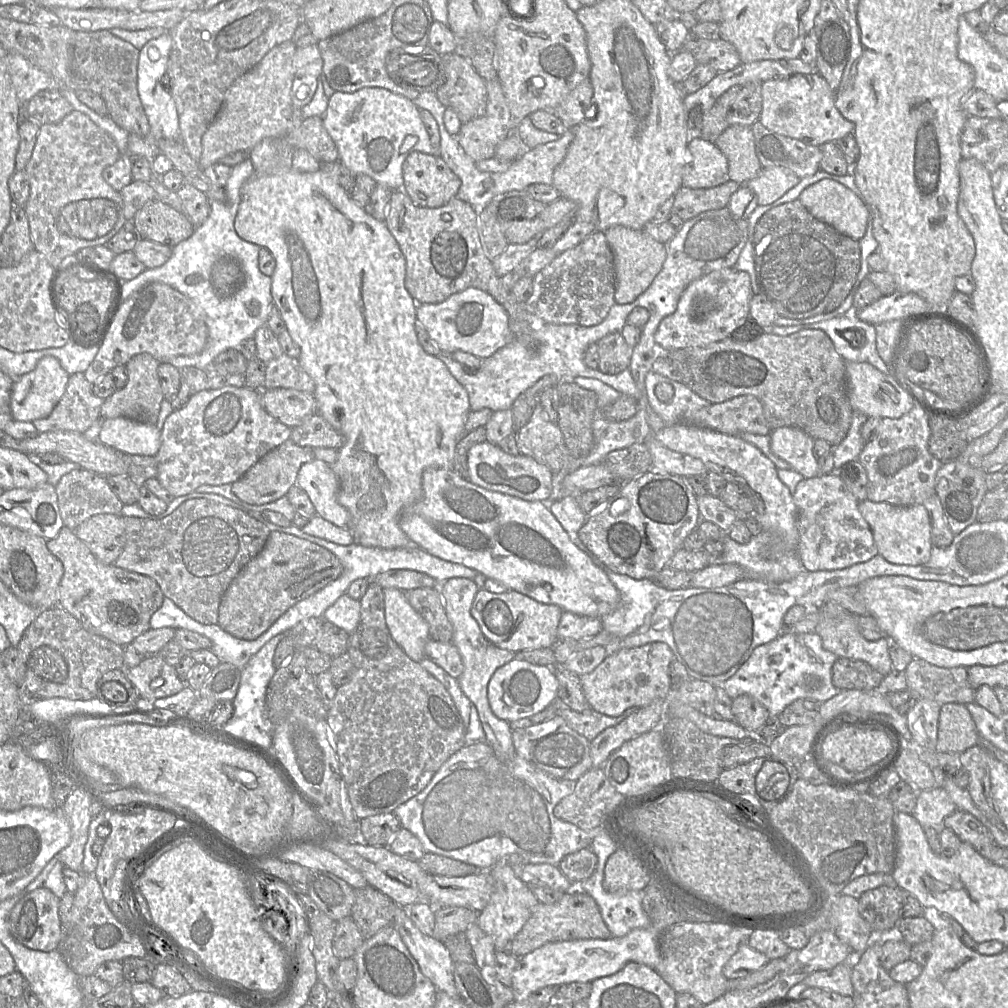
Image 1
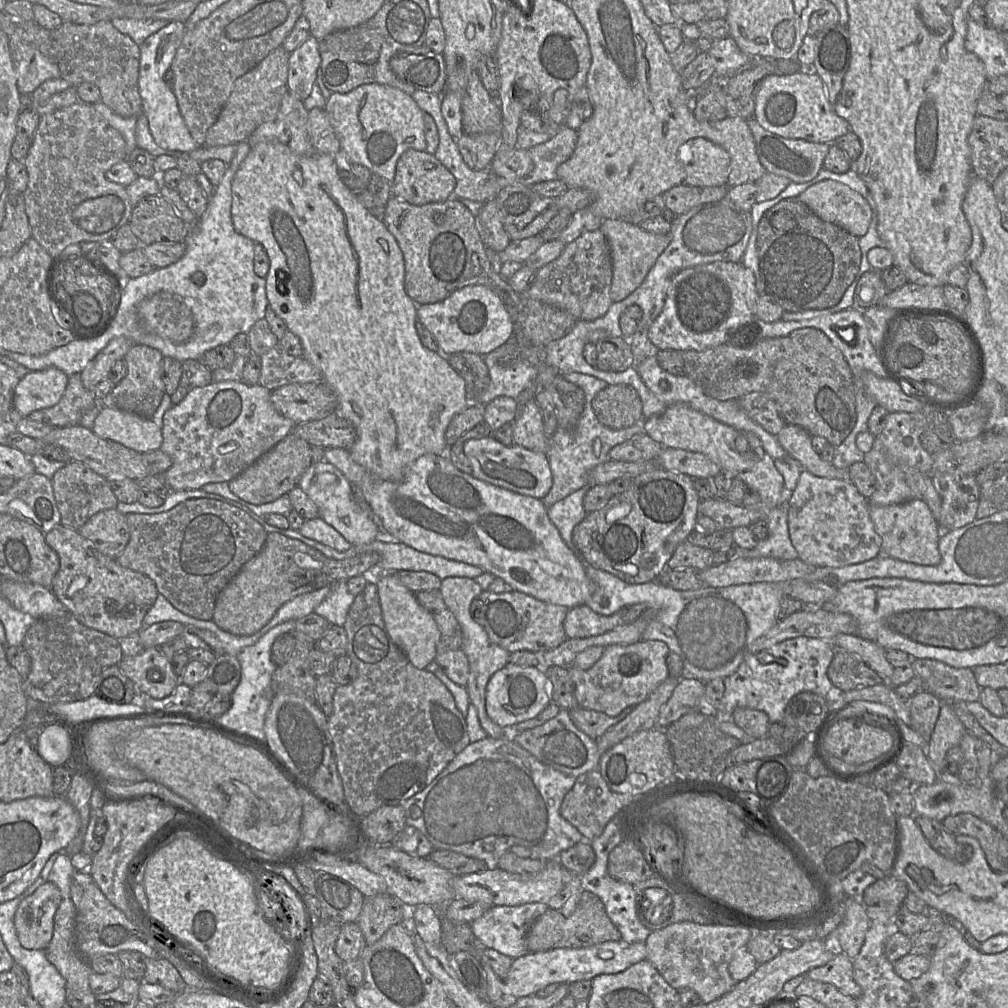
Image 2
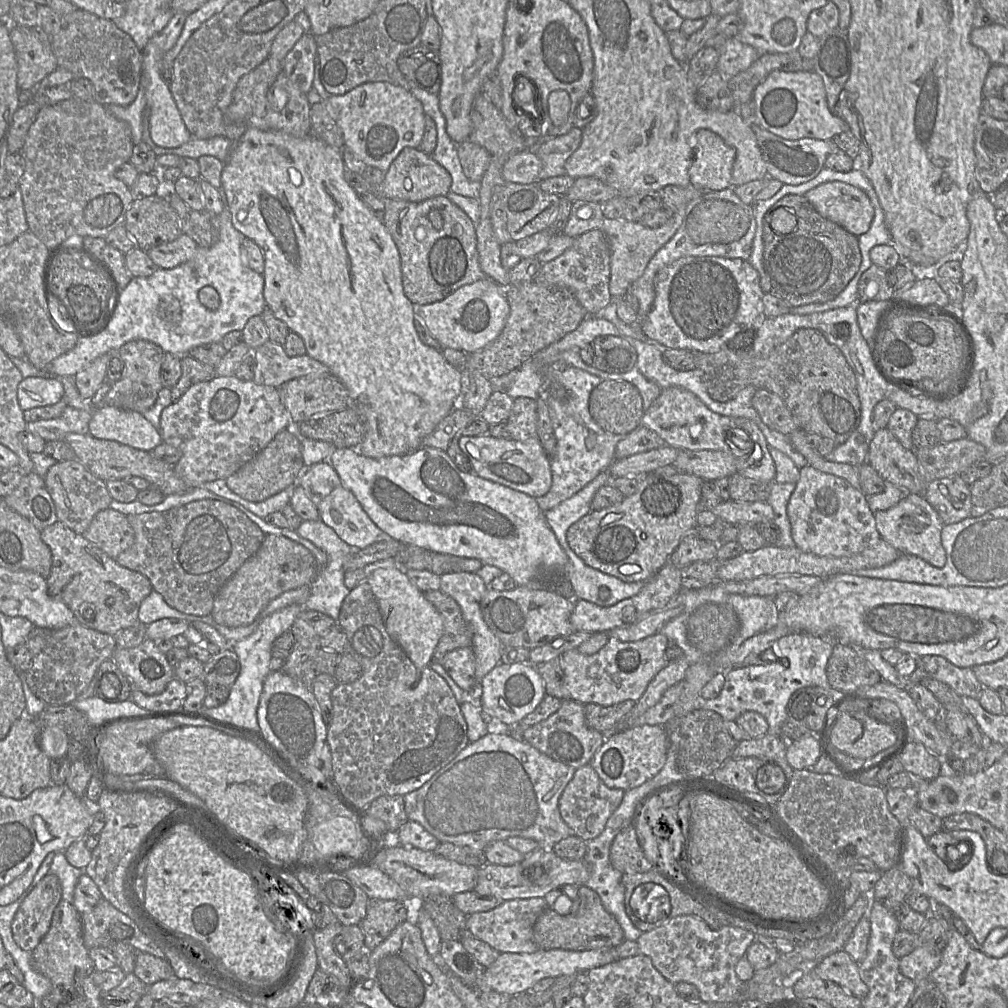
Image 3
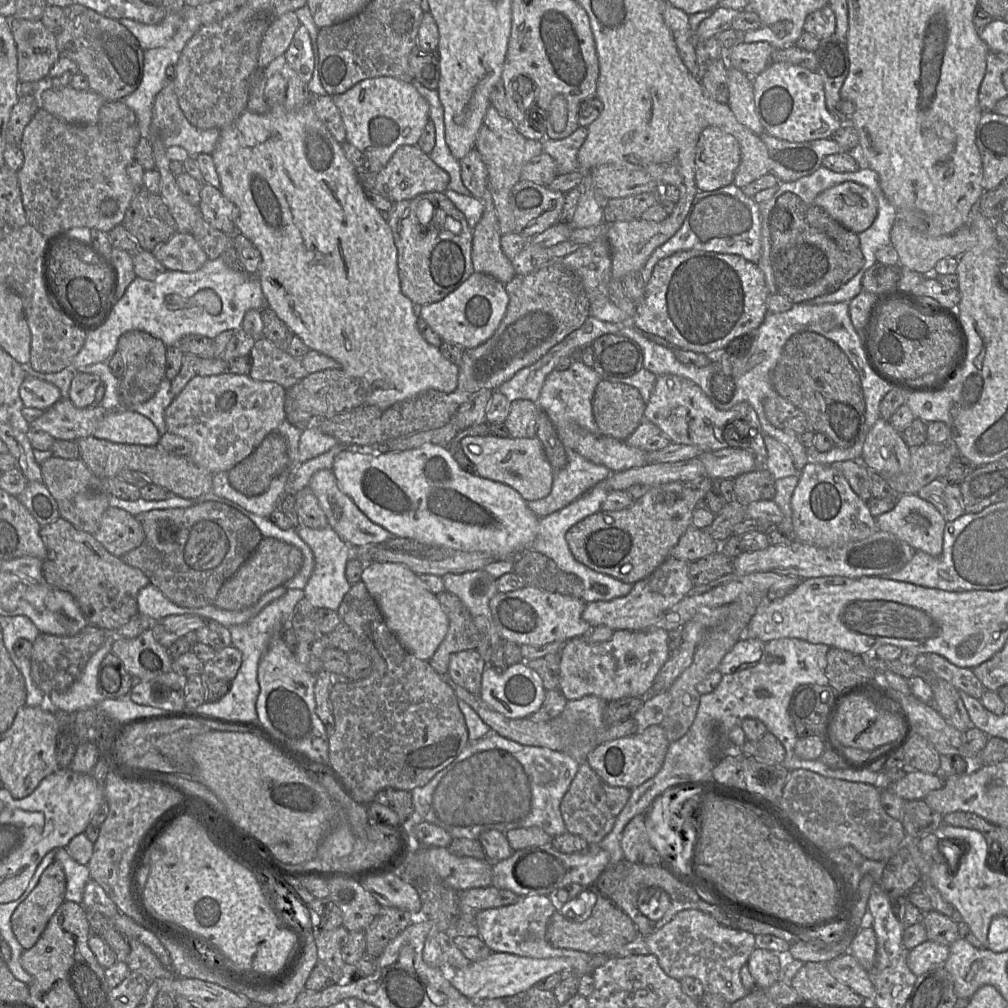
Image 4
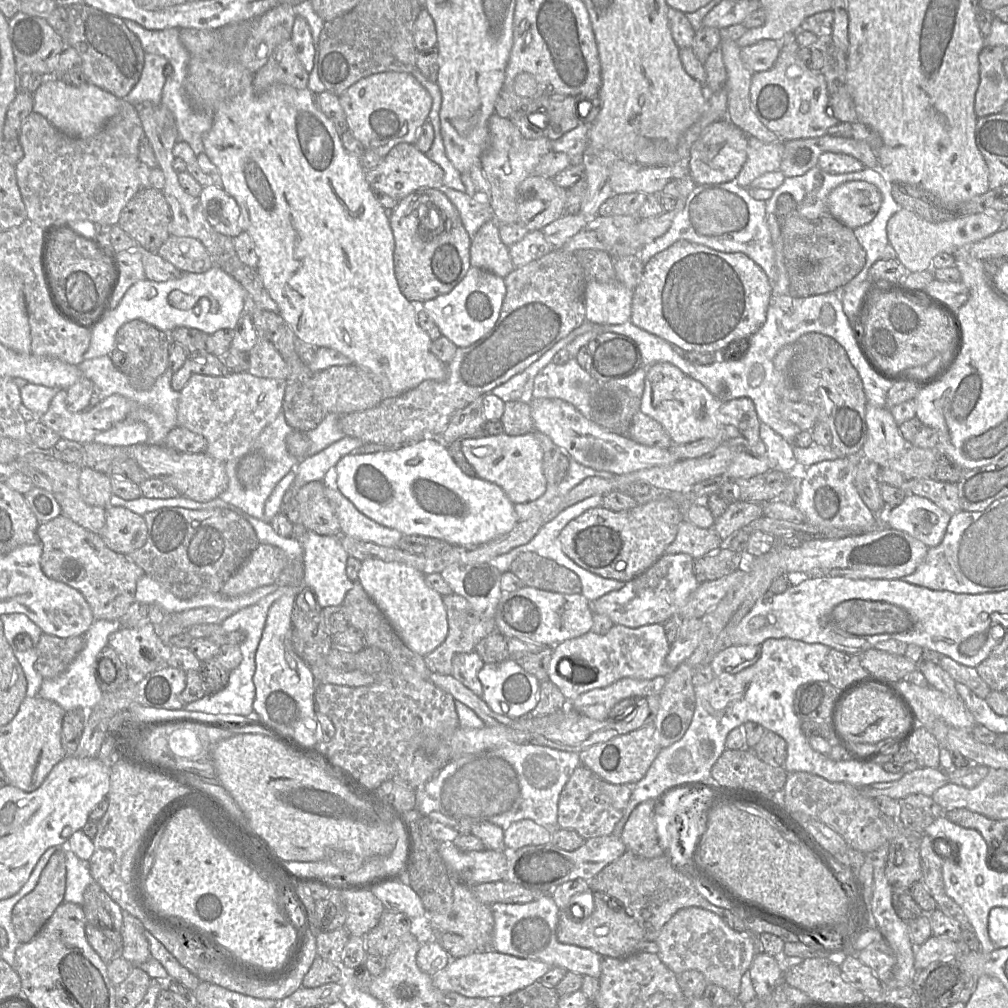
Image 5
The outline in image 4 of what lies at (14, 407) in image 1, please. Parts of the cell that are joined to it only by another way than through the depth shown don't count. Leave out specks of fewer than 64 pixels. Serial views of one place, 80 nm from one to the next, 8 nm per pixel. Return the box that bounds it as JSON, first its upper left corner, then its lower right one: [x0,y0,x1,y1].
[19,376,61,411]

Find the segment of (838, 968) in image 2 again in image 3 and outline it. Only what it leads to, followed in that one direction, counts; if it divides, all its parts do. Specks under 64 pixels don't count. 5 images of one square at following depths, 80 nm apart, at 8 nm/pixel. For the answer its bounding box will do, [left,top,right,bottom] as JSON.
[813,950,869,1000]

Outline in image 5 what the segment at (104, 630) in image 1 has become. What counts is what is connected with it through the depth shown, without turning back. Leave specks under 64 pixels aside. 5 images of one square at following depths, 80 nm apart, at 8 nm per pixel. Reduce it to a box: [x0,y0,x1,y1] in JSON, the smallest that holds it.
[37,515,145,620]

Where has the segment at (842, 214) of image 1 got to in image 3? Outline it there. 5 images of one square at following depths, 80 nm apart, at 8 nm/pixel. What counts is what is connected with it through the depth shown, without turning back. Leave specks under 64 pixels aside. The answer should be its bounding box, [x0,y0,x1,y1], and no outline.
[804,181,874,237]

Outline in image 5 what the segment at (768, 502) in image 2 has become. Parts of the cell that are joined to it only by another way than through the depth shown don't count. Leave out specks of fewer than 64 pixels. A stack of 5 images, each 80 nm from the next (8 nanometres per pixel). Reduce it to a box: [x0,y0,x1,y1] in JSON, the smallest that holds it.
[640,362,766,455]

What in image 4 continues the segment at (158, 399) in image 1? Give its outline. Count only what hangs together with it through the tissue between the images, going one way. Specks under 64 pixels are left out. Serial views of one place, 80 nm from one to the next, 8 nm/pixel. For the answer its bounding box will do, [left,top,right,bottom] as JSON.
[117,330,166,407]

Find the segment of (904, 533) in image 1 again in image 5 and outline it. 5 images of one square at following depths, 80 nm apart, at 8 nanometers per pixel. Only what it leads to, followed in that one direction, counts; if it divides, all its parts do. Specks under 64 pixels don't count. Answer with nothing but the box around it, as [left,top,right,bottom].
[878,493,952,548]

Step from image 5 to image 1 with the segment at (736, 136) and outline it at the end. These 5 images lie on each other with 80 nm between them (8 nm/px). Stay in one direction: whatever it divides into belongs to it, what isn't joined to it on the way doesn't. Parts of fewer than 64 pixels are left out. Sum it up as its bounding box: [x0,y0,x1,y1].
[682,138,729,189]

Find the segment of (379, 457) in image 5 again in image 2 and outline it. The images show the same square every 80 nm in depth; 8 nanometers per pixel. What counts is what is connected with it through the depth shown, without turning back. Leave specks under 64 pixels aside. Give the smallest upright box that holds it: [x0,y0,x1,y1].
[323,448,595,609]

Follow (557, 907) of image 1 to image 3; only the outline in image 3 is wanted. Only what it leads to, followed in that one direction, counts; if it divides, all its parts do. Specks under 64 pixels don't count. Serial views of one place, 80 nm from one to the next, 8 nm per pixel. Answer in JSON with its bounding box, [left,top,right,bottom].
[533,885,625,950]

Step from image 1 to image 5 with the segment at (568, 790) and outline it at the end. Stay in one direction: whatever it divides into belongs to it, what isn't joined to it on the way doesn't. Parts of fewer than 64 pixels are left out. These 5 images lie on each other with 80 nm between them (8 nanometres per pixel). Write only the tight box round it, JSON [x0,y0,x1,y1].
[415,744,581,834]

